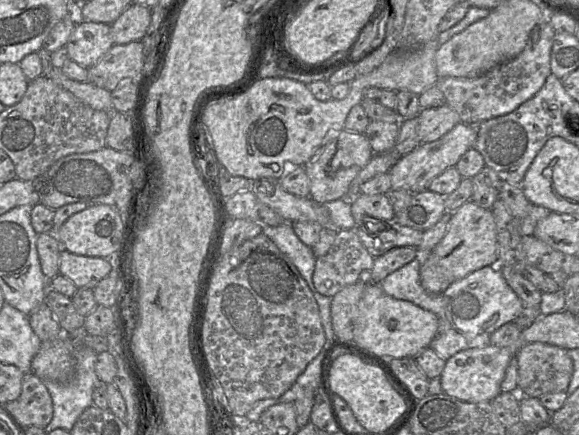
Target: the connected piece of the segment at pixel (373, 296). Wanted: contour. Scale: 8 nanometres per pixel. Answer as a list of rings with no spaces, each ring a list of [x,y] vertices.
[[[369,282],[358,303],[353,325],[353,341],[334,337],[331,343],[358,348],[366,353],[386,359],[415,358],[429,348],[439,327],[436,314],[412,302],[386,295],[379,284]]]

